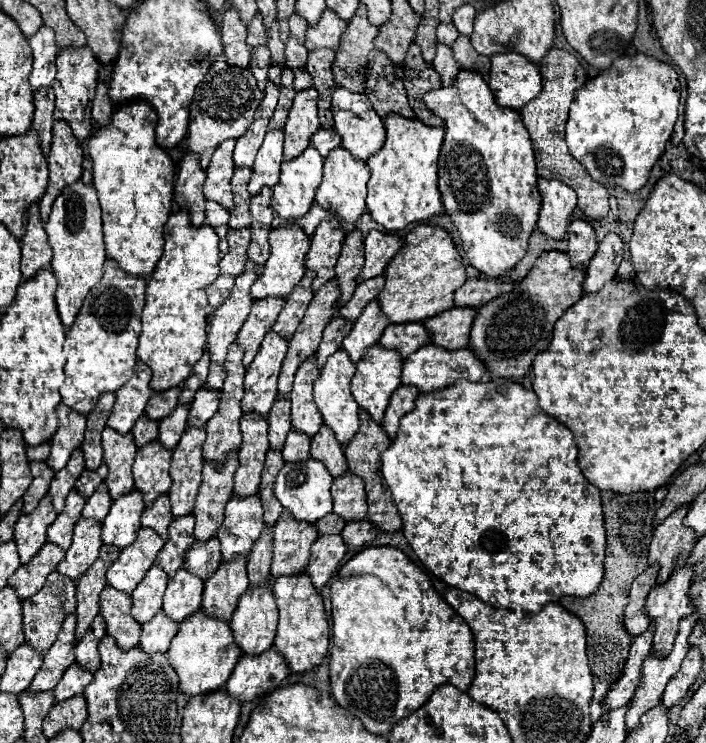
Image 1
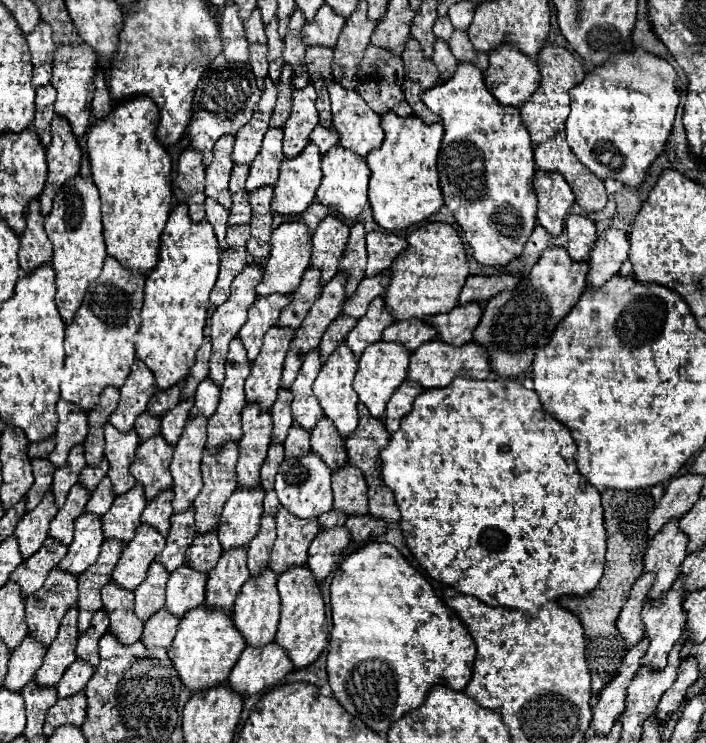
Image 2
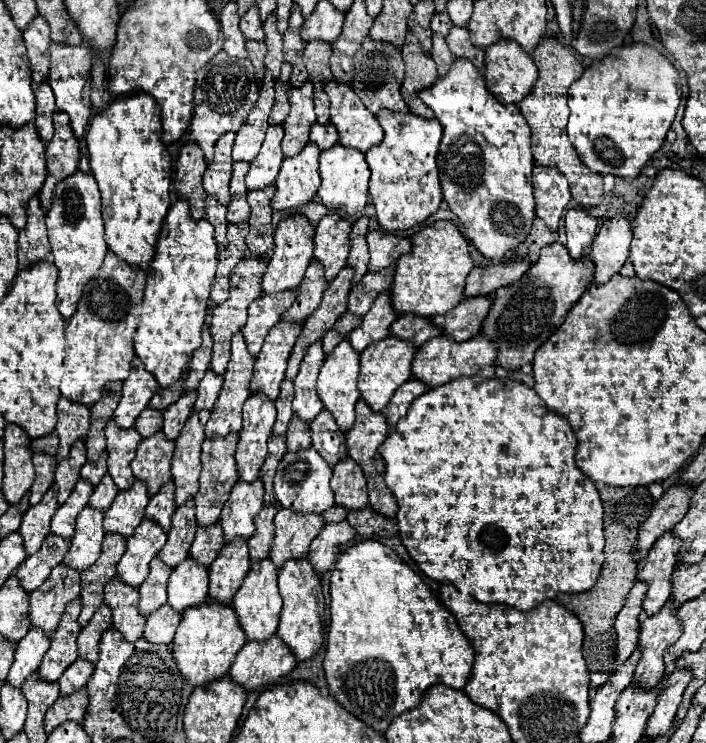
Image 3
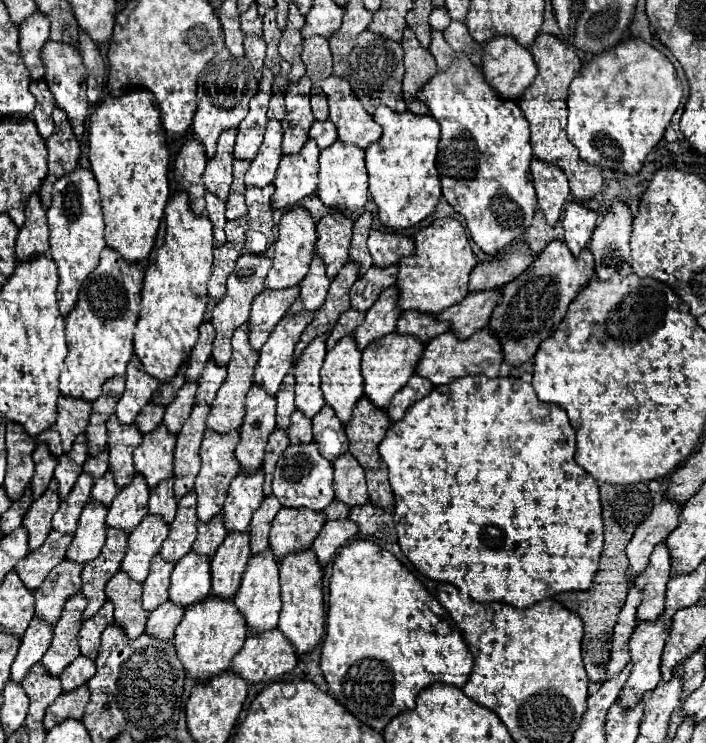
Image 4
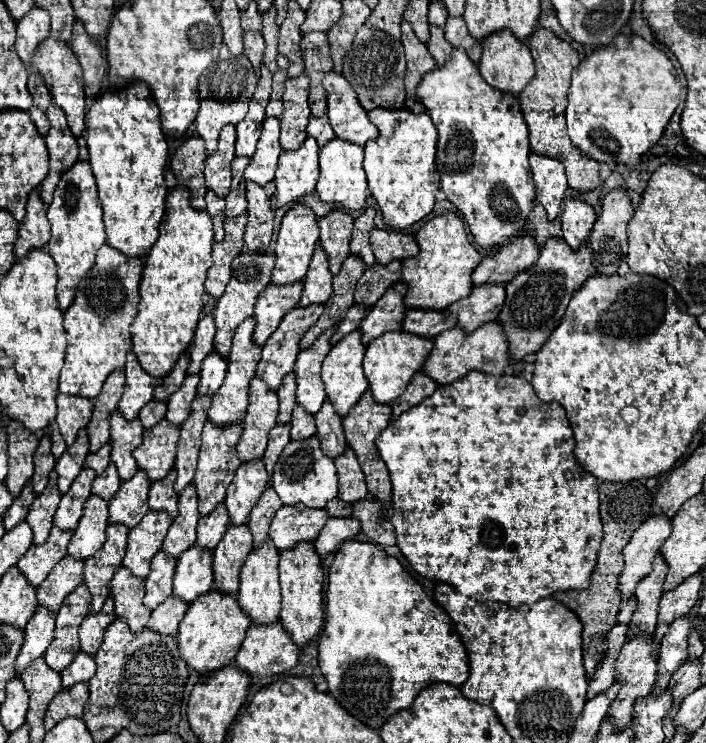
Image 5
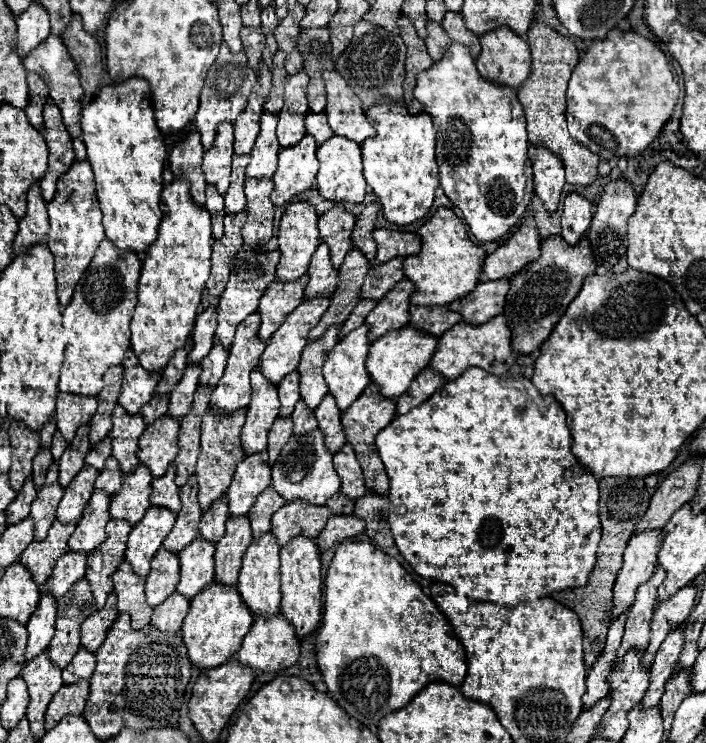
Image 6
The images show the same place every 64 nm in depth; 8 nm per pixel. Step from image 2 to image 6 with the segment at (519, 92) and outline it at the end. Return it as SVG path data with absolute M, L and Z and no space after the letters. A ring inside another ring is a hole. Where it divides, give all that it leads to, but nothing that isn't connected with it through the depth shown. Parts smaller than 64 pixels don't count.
M500 26L480 36L480 54L476 58L478 72L496 84L520 88L530 74L528 42L514 34L508 26Z

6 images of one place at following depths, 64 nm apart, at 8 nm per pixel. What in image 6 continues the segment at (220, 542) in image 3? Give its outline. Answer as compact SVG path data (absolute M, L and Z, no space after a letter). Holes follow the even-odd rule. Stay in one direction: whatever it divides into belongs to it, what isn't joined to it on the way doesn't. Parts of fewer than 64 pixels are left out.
M220 496L208 510L202 512L200 520L200 536L210 542L218 542L224 536L226 520L228 520L228 500L226 496Z

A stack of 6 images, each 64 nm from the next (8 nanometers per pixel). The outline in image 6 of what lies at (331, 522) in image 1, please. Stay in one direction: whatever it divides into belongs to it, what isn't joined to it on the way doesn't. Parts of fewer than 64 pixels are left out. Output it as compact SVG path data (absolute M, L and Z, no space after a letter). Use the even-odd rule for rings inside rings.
M336 492L328 502L326 506L332 510L332 514L352 514L354 510L354 500L344 496L342 492Z

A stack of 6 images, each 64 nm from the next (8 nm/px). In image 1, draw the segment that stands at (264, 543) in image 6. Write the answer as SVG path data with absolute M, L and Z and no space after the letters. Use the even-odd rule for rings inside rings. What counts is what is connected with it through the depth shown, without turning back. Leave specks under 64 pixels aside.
M272 580L266 588L248 588L240 600L230 626L242 654L262 654L274 644L278 624L278 606L274 604Z

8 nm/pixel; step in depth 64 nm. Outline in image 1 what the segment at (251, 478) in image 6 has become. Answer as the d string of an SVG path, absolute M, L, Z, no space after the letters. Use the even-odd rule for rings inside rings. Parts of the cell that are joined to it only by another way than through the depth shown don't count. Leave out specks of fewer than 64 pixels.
M260 494L238 498L232 496L226 504L224 524L218 528L216 538L222 544L222 558L232 560L238 554L248 556L252 544L264 530Z

